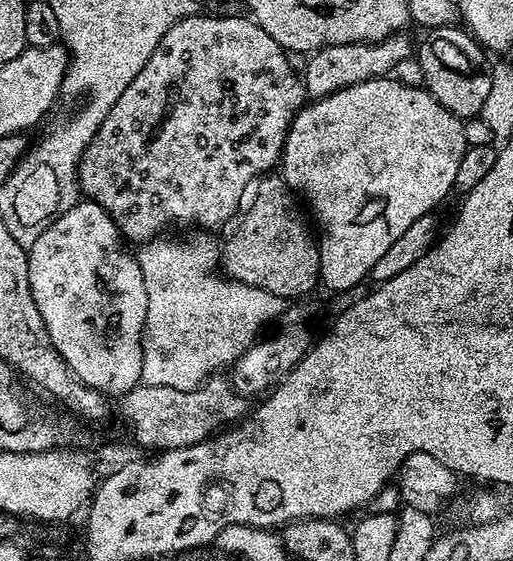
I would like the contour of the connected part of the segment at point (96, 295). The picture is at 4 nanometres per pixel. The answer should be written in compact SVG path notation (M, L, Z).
M85 199L78 202L69 212L62 212L56 216L51 224L32 241L28 252L28 281L30 290L34 294L34 302L38 306L38 314L42 314L42 322L46 322L46 330L50 334L50 342L56 347L58 354L66 362L66 366L80 379L87 388L92 388L95 392L104 393L108 398L119 398L125 392L141 383L144 375L144 363L142 354L144 353L144 327L146 326L146 282L142 278L140 261L135 255L127 252L125 241L122 239L118 226L108 215L108 211L102 206L98 206L92 200Z

